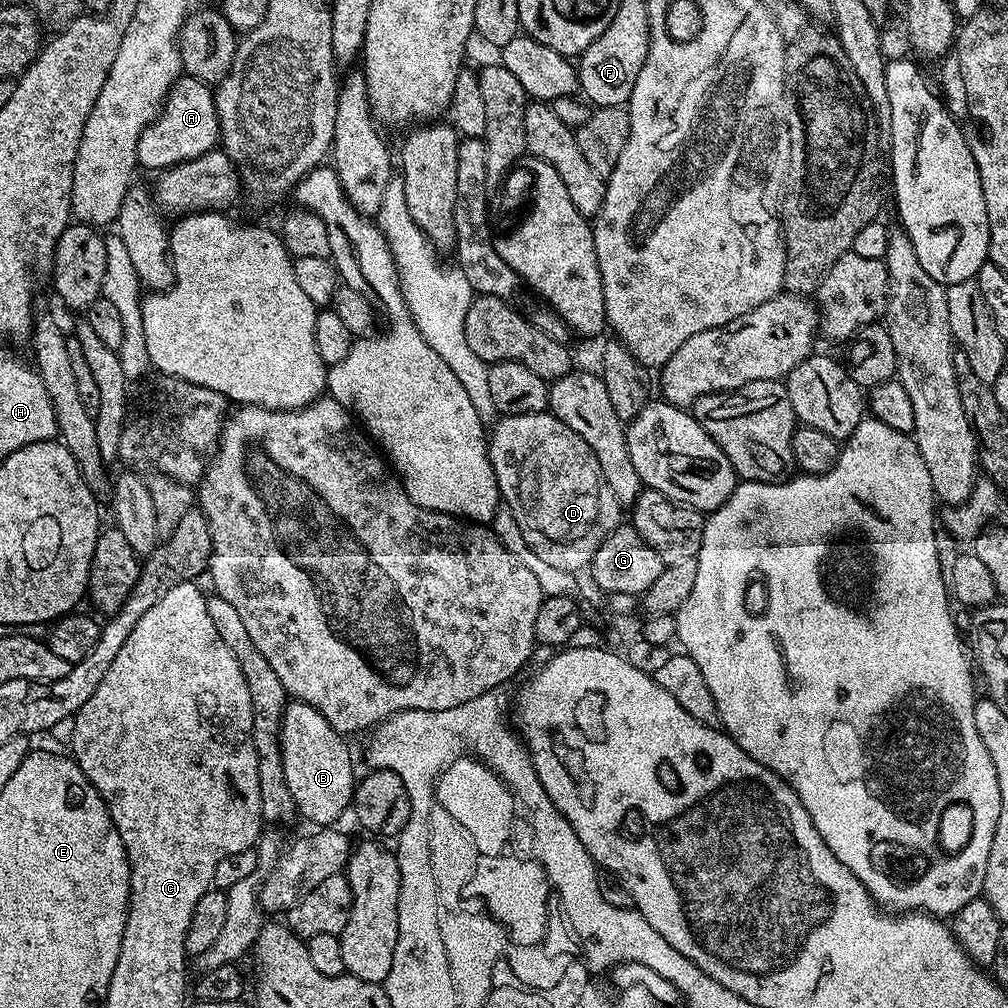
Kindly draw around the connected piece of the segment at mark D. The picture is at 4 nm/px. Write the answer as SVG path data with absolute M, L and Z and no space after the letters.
M551 411L534 414L514 414L500 416L491 425L488 436L488 457L500 487L503 503L514 514L518 522L518 530L522 530L522 538L545 562L558 570L566 570L573 574L579 568L587 569L591 565L598 546L621 523L622 509L614 498L610 486L606 486L606 478L602 478L602 466L598 466L598 458L594 458L594 450L566 426Z

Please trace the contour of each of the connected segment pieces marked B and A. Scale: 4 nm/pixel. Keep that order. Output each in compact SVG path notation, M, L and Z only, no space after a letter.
M292 700L284 706L284 717L280 727L280 753L282 768L286 774L286 786L290 786L290 798L294 798L294 806L301 817L305 816L312 826L332 826L343 812L347 813L352 806L352 795L356 792L358 771L352 765L352 752L348 749L345 737L314 706L301 700Z
M181 75L168 91L160 115L142 130L142 138L138 138L136 162L141 169L153 168L153 173L159 174L166 168L185 164L211 152L219 144L220 123L213 89L193 76Z

